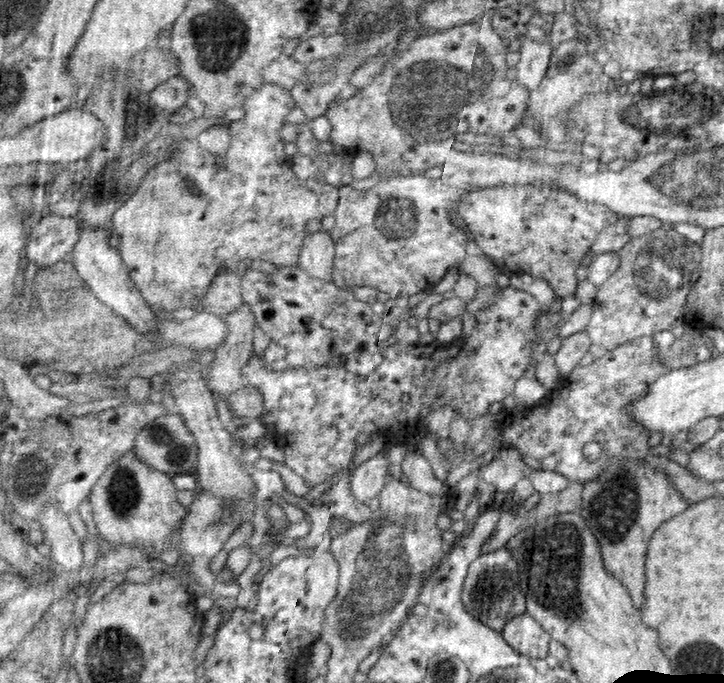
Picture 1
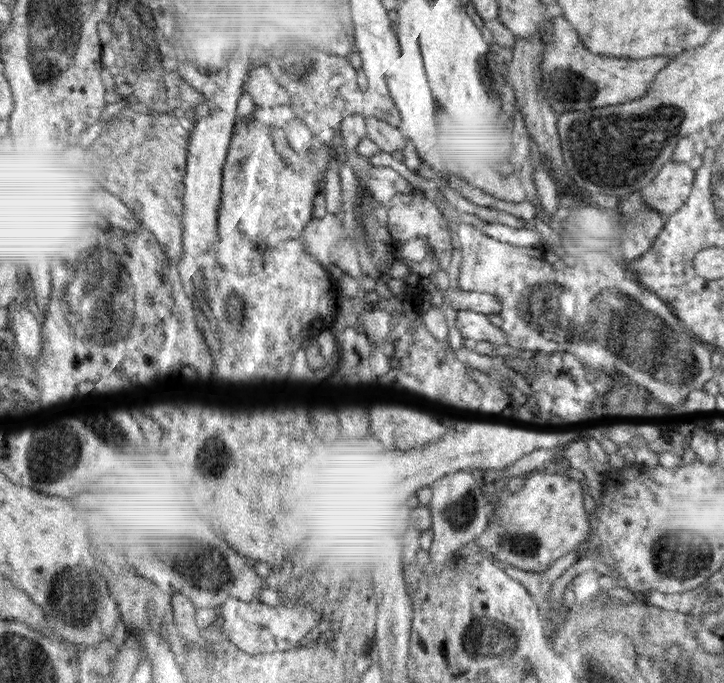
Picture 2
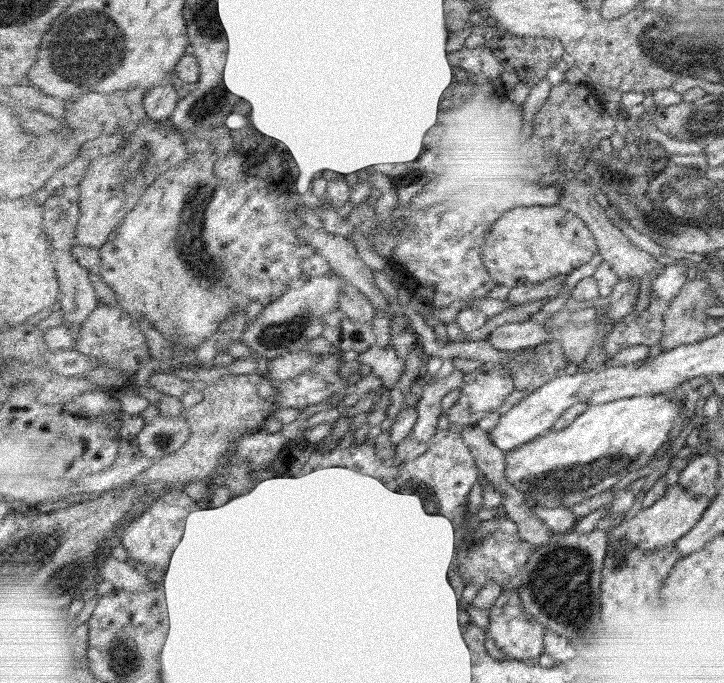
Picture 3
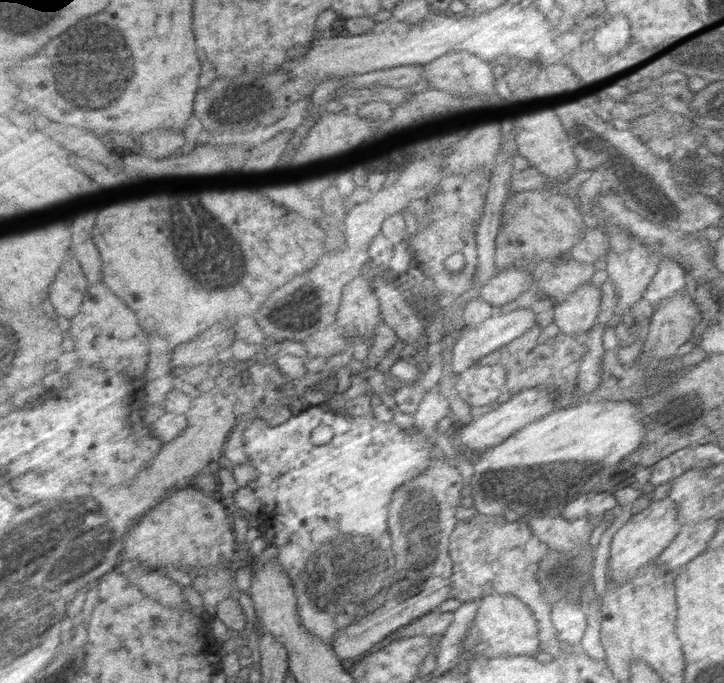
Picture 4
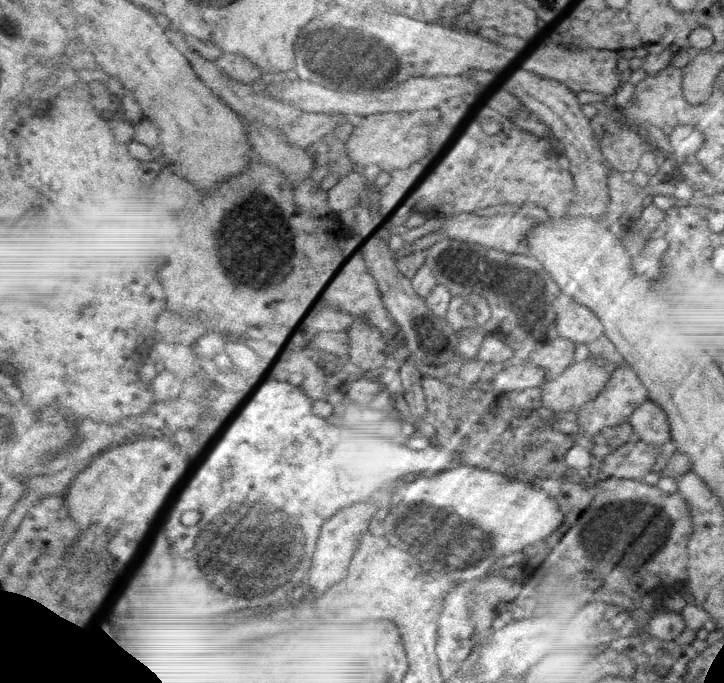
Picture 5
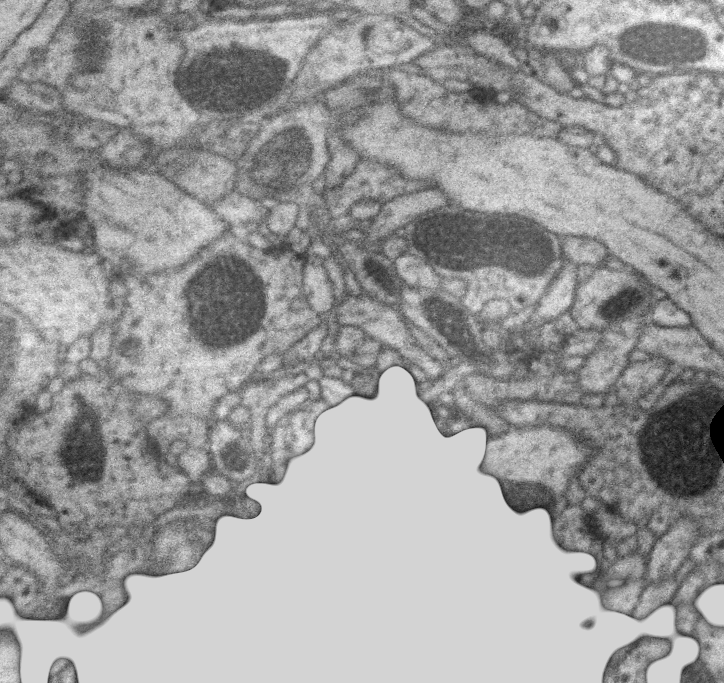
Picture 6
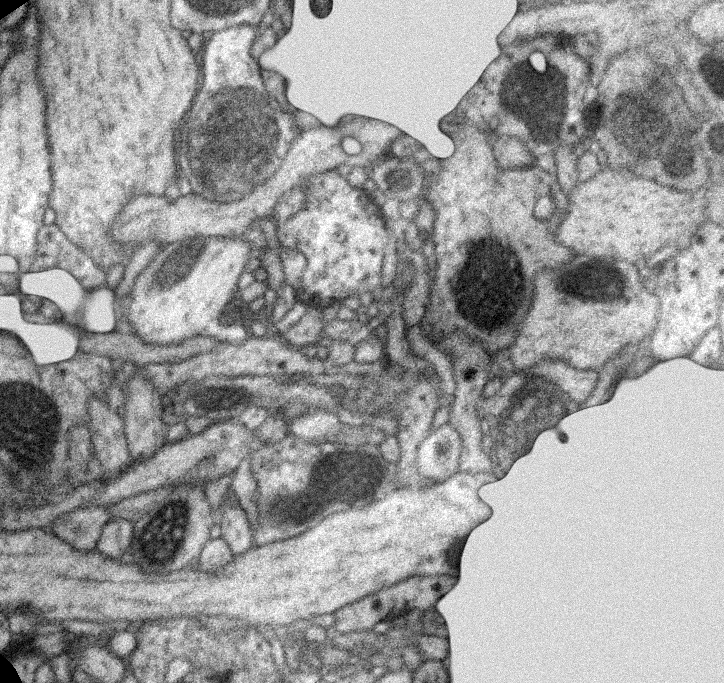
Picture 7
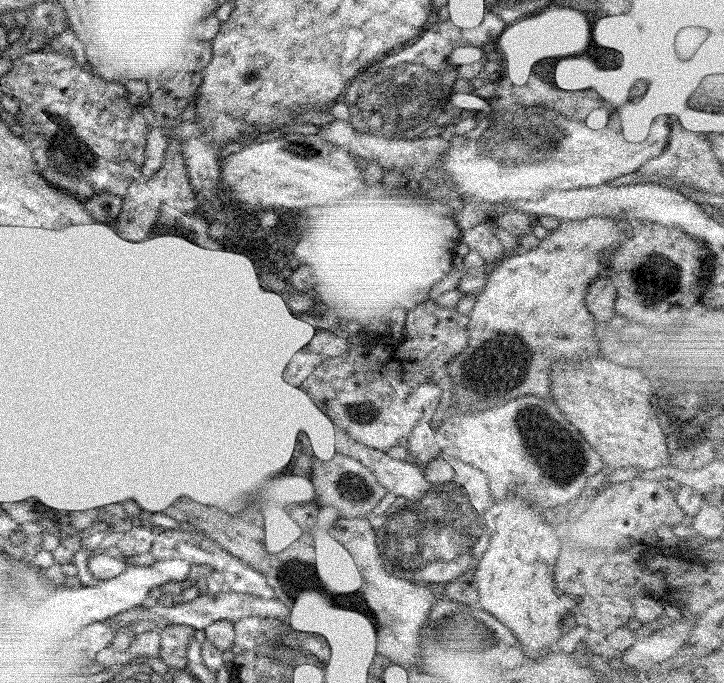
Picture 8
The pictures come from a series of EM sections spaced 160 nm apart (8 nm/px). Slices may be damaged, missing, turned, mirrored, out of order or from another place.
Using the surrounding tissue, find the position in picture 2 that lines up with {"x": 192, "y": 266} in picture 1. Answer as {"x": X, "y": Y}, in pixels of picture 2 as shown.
{"x": 280, "y": 458}

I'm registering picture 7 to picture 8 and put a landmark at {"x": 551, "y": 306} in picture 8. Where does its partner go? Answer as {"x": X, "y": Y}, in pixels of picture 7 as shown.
{"x": 484, "y": 184}

